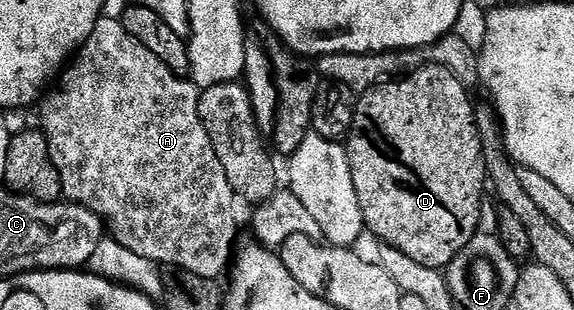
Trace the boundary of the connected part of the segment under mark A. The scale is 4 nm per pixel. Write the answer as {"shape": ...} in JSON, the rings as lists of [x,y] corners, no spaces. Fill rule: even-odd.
{"shape":[[[101,18],[94,26],[88,41],[80,47],[80,51],[76,53],[71,63],[63,69],[58,83],[47,93],[38,124],[46,142],[49,143],[50,158],[53,159],[54,166],[61,175],[63,195],[71,203],[80,204],[86,210],[98,214],[104,221],[107,231],[118,242],[122,242],[126,250],[134,250],[134,254],[142,254],[142,258],[150,258],[155,264],[161,266],[190,270],[190,274],[216,280],[223,272],[225,275],[229,271],[234,260],[234,249],[237,247],[236,204],[238,205],[238,197],[230,186],[230,178],[226,178],[226,170],[222,170],[222,162],[218,162],[218,154],[210,142],[210,134],[206,134],[206,126],[200,117],[200,93],[201,89],[197,88],[191,79],[174,75],[166,66],[162,66],[162,62],[158,62],[158,58],[154,58],[154,54],[150,54],[150,50],[146,50],[146,46],[142,46],[142,42],[130,38],[130,34],[126,34],[121,21]]]}

